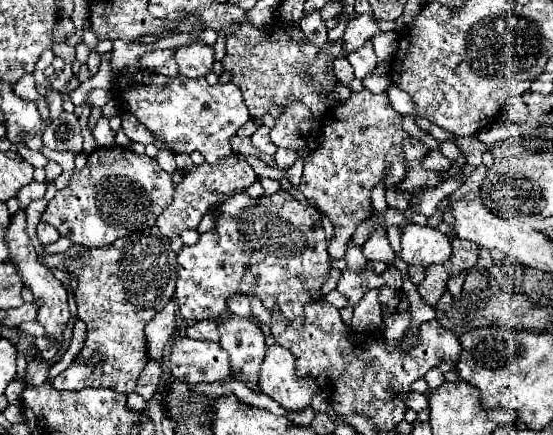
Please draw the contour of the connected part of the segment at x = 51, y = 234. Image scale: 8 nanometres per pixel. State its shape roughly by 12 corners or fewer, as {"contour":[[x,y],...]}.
{"contour":[[37,224],[37,238],[43,246],[59,240],[51,224]]}

